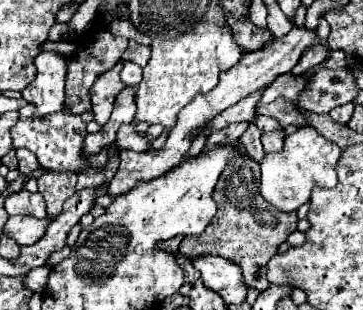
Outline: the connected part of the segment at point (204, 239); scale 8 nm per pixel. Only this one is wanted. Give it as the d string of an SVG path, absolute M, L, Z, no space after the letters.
M242 156L238 160L232 160L226 166L226 172L222 172L216 188L214 188L214 200L218 204L218 212L212 218L212 222L208 224L208 228L200 234L200 236L188 236L188 242L184 244L184 248L188 246L188 256L206 256L206 254L214 254L214 256L224 256L234 260L236 264L240 264L242 272L244 272L244 280L250 288L256 290L264 290L268 288L268 278L266 278L266 264L268 260L276 254L276 248L288 238L288 234L292 234L296 230L298 218L296 212L280 212L278 208L274 208L272 204L268 204L262 194L260 194L260 166L250 160L248 156Z

